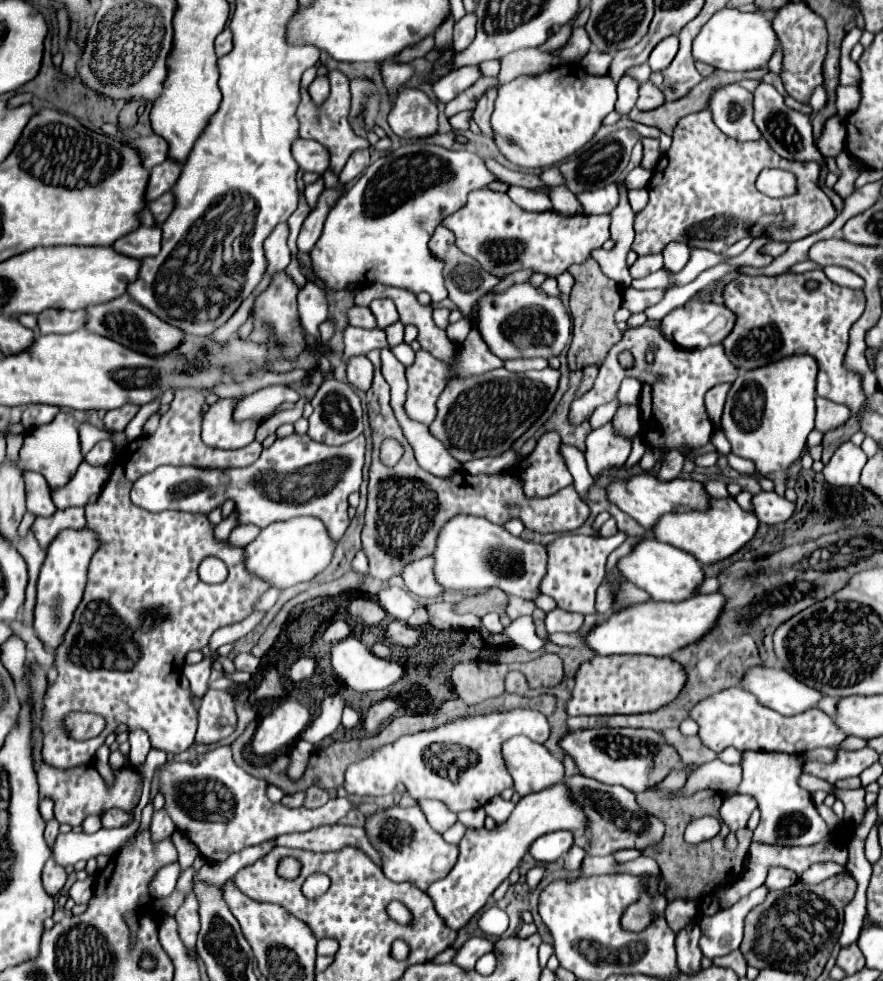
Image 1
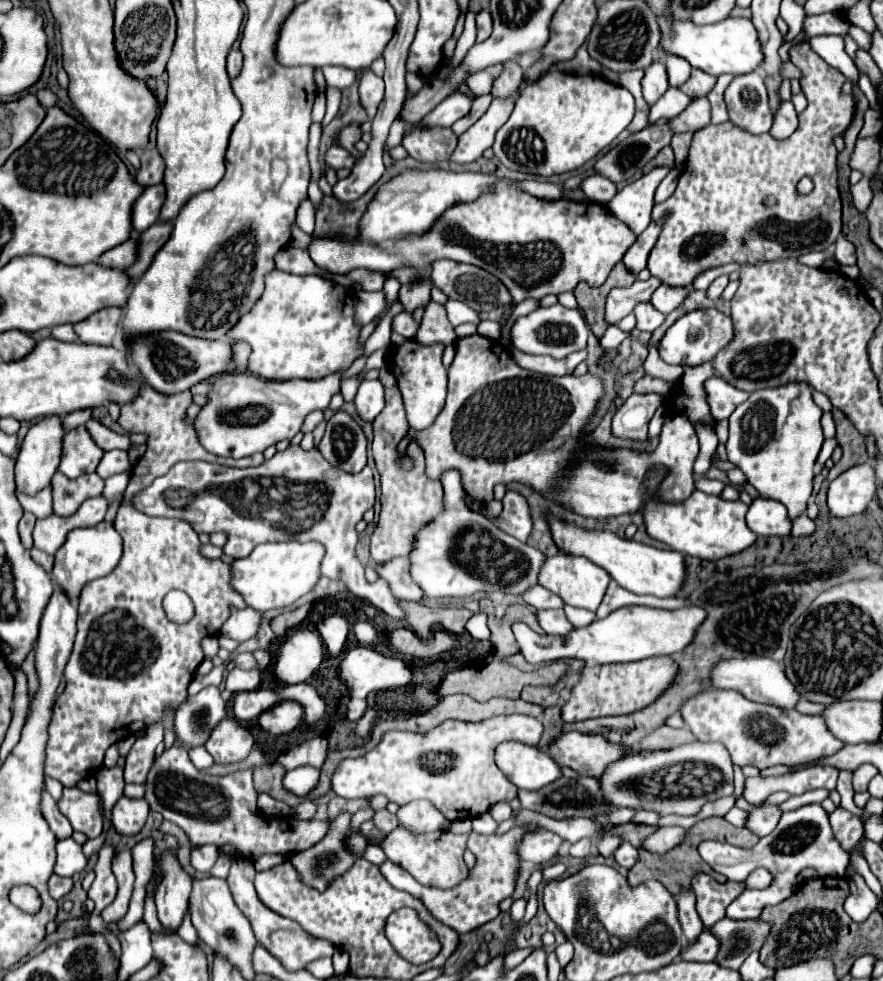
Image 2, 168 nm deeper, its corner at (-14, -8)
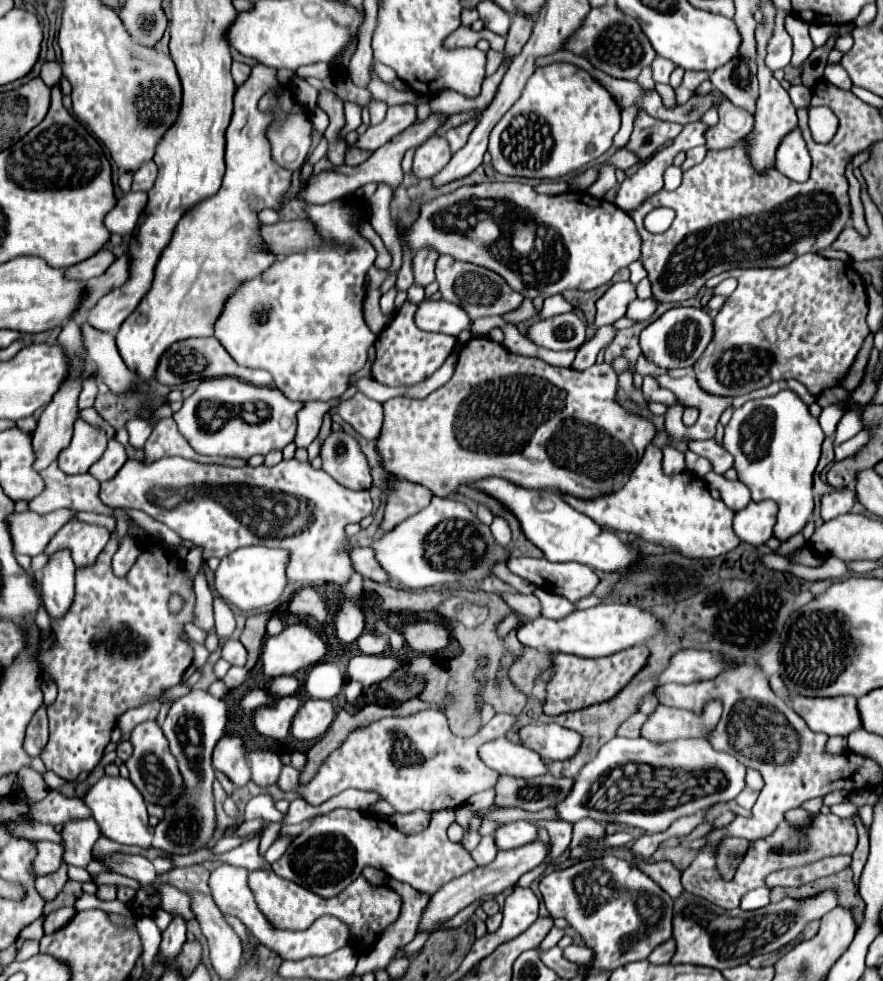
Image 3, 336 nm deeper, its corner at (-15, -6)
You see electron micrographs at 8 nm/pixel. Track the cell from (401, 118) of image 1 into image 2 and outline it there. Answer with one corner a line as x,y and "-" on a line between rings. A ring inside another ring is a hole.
410,126
410,132
404,136
402,146
406,152
424,164
436,164
448,160
456,148
456,136
450,128
428,128
416,130

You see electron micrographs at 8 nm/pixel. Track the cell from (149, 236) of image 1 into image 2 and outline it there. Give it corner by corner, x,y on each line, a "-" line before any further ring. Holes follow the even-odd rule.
128,240
128,242
114,246
114,250
104,252
98,258
98,264
104,268
120,268
122,270
122,268
128,268
130,264
134,264
134,260
136,260
136,242

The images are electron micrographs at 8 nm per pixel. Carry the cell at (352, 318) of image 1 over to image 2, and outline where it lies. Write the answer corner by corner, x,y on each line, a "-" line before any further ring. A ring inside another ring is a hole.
402,312
392,320
392,330
402,334
404,338
414,338
418,328
420,328
420,322
416,322
410,312

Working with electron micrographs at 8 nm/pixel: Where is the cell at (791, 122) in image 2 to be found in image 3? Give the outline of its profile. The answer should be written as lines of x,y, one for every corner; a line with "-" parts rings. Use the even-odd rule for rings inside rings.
795,126
791,132
787,132
781,138
781,144
777,148
777,168
781,174
789,176
795,182
807,182
811,172
811,156
805,148
803,136
799,126

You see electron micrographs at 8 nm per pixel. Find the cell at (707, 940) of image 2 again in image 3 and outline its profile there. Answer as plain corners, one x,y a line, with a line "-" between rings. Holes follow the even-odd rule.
671,940
671,942
665,942
663,946
659,946
657,950
653,950
647,960
653,964
669,964
671,958
675,956
675,952
677,952
677,944

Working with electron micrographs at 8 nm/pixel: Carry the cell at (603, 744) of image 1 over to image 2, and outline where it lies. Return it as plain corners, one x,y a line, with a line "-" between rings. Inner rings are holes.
564,732
548,744
550,756
558,766
568,766
580,776
600,778
606,764
622,758
628,750
602,740
602,736
590,736
580,732

